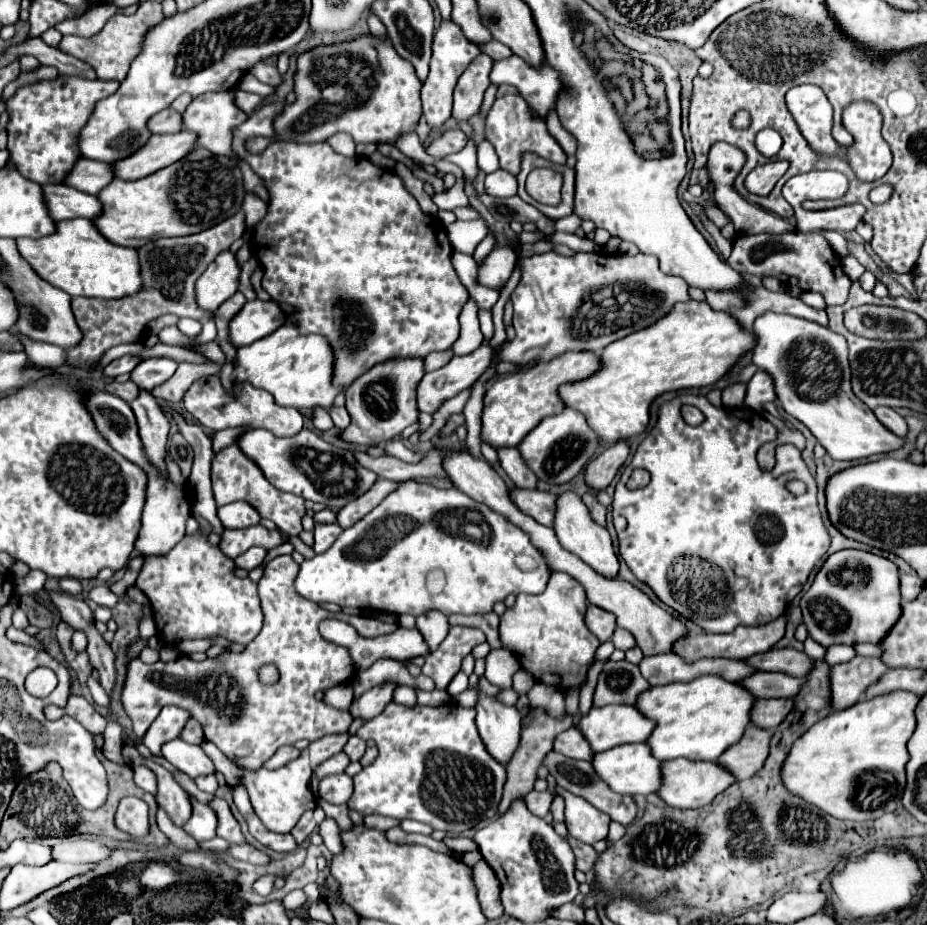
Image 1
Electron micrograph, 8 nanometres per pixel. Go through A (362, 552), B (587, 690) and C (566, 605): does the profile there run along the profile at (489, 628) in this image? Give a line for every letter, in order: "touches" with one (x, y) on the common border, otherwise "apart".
A: touches (470, 614)
B: apart
C: touches (498, 632)

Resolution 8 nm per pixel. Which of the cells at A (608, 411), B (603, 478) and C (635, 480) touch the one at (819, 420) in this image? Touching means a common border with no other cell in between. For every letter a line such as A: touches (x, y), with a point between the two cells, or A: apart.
A: touches (753, 338)
B: apart
C: apart

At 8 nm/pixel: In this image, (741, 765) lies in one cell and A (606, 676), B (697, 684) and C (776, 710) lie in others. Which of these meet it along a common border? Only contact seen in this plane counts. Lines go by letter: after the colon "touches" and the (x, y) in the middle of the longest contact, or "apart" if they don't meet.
A: apart
B: touches (735, 743)
C: touches (761, 727)

